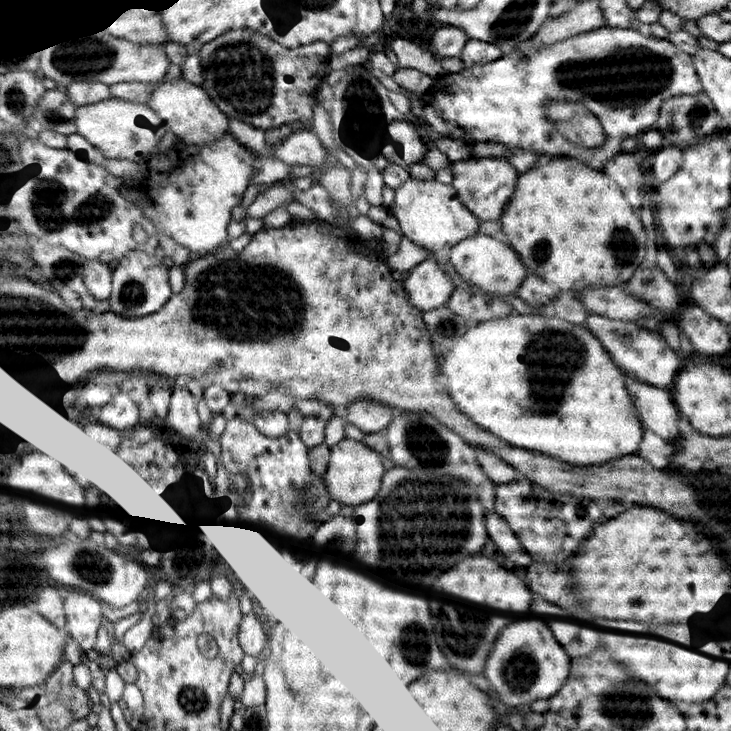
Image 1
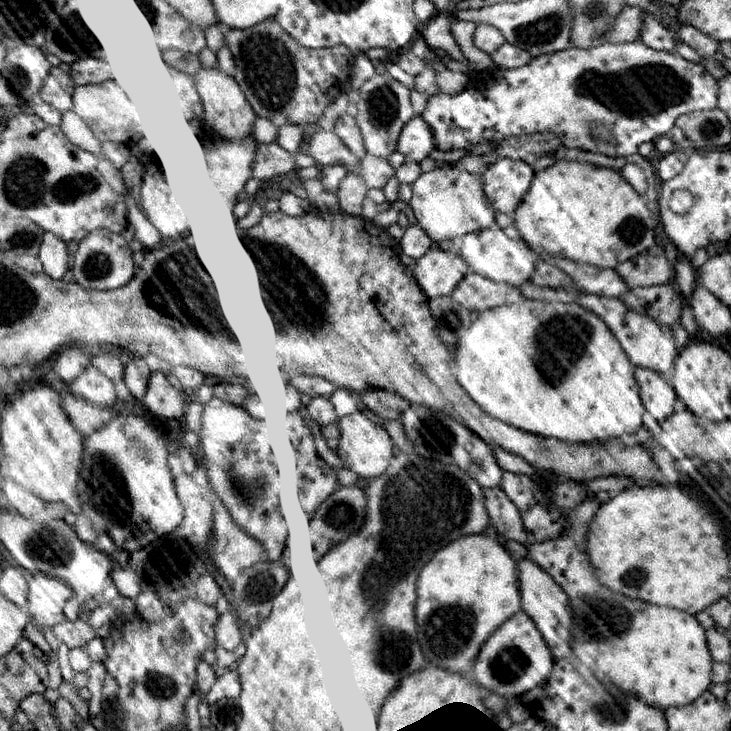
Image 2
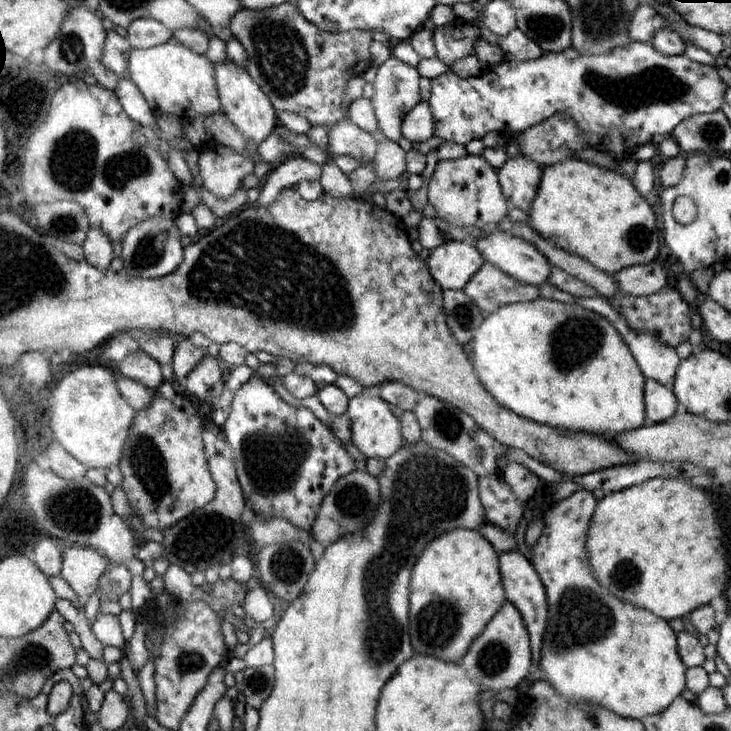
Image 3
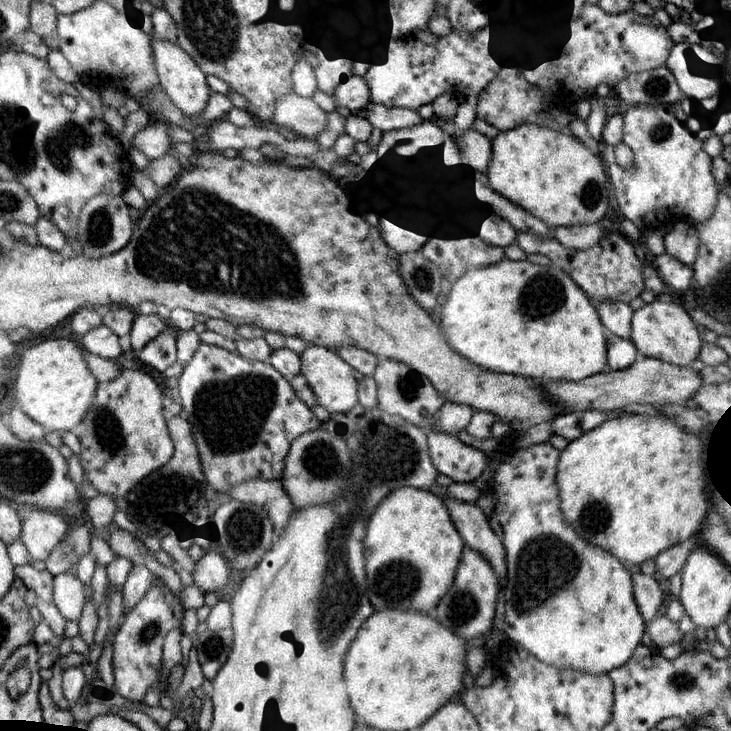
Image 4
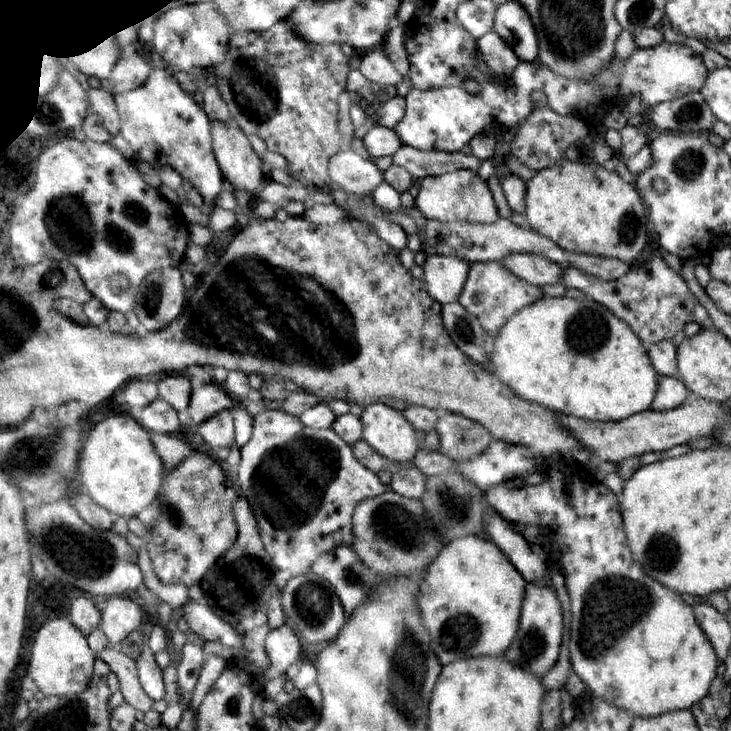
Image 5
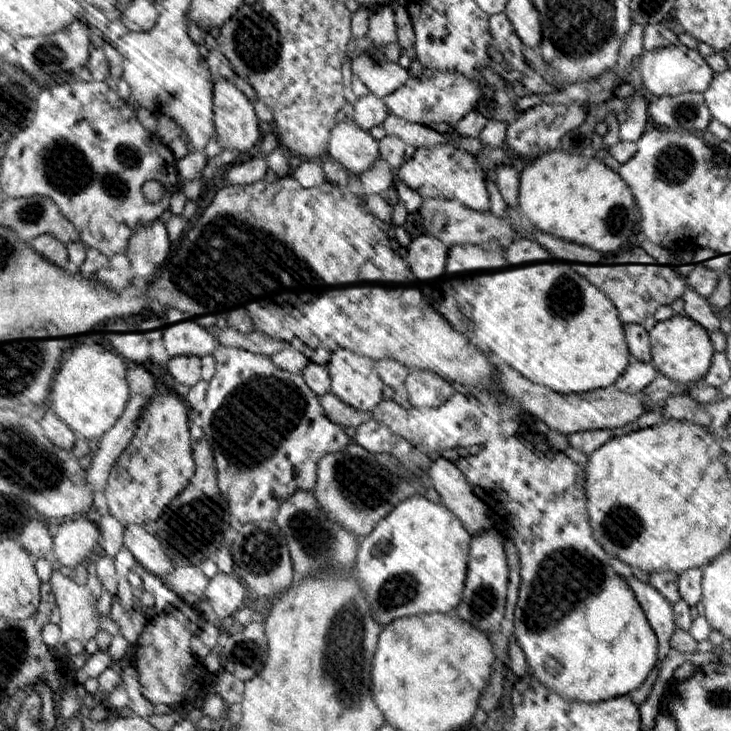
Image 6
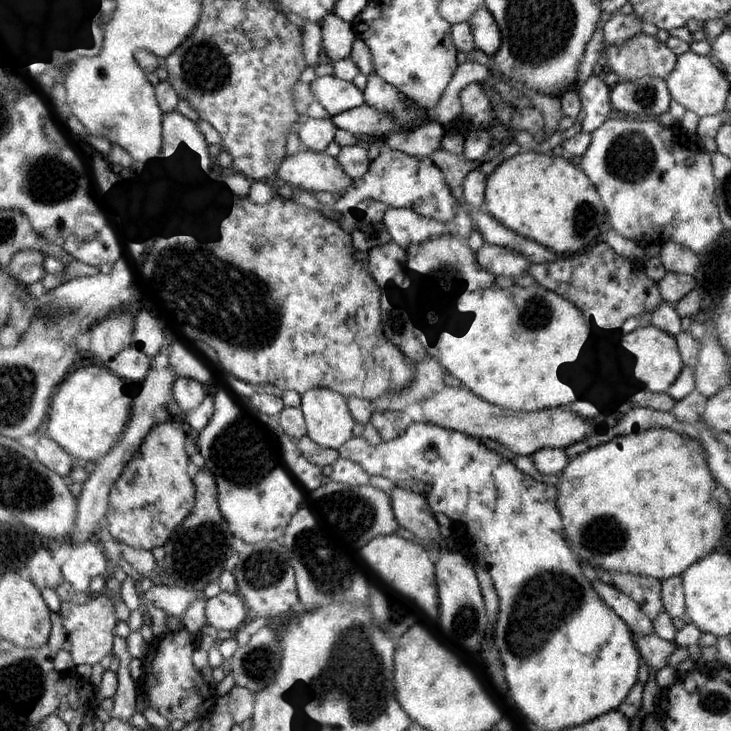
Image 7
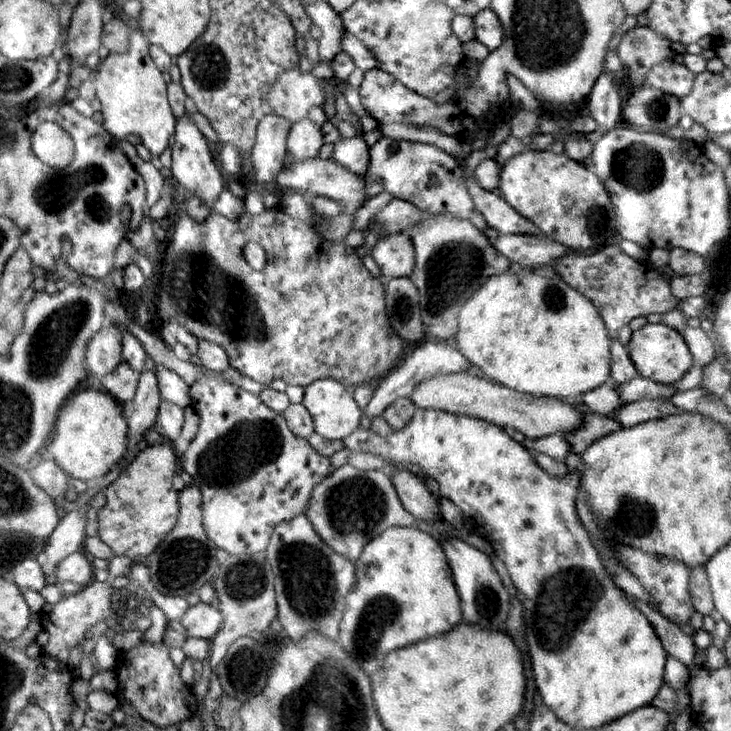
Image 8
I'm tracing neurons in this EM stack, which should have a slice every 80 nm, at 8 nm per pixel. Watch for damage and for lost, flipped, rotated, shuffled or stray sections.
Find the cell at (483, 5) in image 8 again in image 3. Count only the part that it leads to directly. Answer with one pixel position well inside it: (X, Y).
(500, 18)

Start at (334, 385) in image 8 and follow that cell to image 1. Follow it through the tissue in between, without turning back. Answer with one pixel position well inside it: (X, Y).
(354, 475)

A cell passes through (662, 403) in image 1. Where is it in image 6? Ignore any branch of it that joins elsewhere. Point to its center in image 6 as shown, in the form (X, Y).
(639, 376)

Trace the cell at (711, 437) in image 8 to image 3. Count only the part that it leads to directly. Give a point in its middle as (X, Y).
(660, 545)

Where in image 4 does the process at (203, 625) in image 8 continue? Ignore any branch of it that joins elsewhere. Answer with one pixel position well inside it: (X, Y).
(211, 573)

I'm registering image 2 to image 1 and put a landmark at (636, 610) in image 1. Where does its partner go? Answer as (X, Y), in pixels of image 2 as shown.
(628, 588)

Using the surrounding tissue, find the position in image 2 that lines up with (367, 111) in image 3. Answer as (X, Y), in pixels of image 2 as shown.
(355, 128)

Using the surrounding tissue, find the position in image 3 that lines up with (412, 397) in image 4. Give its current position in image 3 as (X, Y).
(456, 438)

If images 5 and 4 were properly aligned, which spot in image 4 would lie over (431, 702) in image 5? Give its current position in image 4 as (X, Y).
(353, 649)

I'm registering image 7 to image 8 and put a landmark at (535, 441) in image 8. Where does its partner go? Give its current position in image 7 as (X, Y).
(522, 455)

